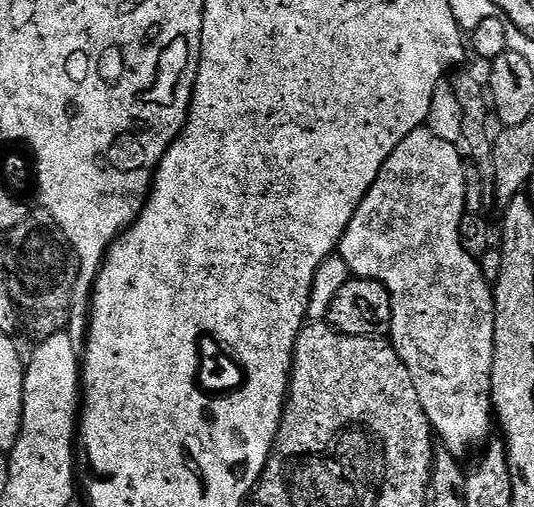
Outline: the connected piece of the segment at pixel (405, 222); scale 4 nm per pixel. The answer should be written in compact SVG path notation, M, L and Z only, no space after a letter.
M426 125L418 127L381 165L381 173L377 173L377 181L365 193L361 205L357 205L357 213L353 213L353 221L345 229L345 233L339 242L337 253L345 261L345 265L351 271L352 276L357 279L375 279L385 289L391 298L393 317L391 318L391 329L389 342L395 352L405 361L405 369L409 369L409 377L413 377L413 386L417 388L417 397L421 397L421 409L425 409L425 417L429 417L431 430L437 436L442 450L453 453L453 457L460 461L466 460L466 455L474 447L482 448L492 438L493 431L493 408L491 406L491 370L493 369L493 321L495 320L495 292L489 282L489 275L479 268L480 260L476 256L465 253L465 245L461 245L461 217L466 212L466 162L464 152L456 144L449 141L441 141L437 133L433 133Z

